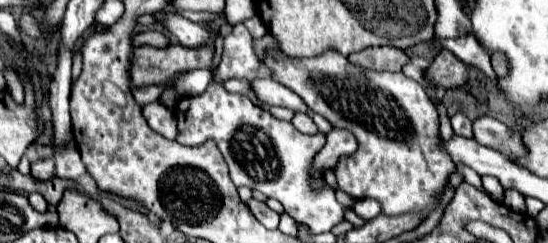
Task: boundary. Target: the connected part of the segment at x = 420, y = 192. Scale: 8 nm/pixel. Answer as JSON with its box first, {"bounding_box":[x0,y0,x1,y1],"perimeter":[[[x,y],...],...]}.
{"bounding_box":[265,51,457,217],"perimeter":[[[325,51],[323,55],[311,59],[293,59],[285,55],[269,57],[265,67],[273,71],[273,79],[295,91],[305,101],[309,111],[323,115],[333,127],[347,129],[355,135],[359,149],[351,153],[351,157],[337,161],[333,169],[341,191],[349,193],[349,197],[355,201],[367,197],[379,201],[383,215],[423,213],[429,217],[439,207],[439,193],[447,185],[447,177],[451,177],[451,173],[457,169],[451,157],[447,157],[447,149],[443,149],[443,139],[439,135],[439,113],[417,81],[405,77],[403,73],[379,73],[355,67],[337,51]]]}

